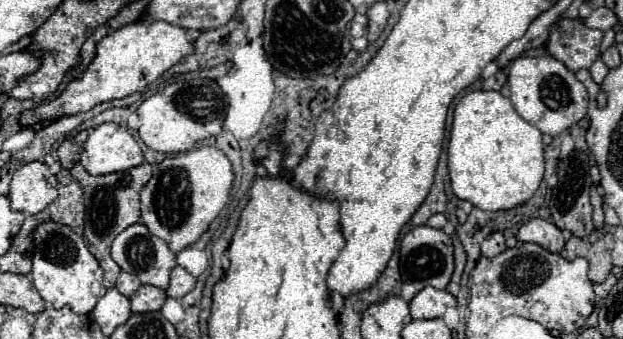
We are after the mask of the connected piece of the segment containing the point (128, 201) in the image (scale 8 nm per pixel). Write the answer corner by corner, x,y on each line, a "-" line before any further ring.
76,163
70,169
70,173
84,187
84,199
86,199
84,241
86,241
86,247
104,269
104,285
112,287
120,273
120,267
110,257
110,245
118,233
122,233
128,225
136,223
140,219
138,193
152,177
152,169
148,163
142,163
128,171
118,171
118,173
108,173
108,175
90,175
88,171
84,171
84,167
80,163

